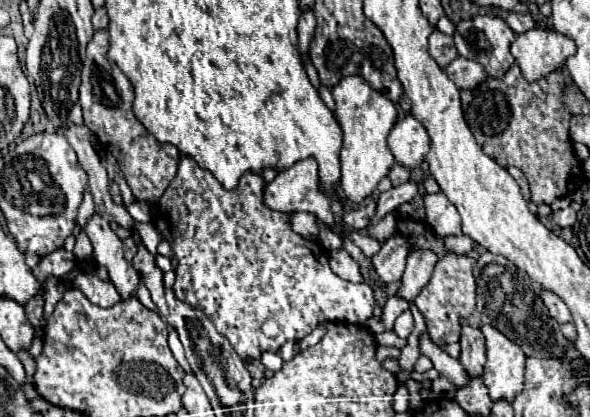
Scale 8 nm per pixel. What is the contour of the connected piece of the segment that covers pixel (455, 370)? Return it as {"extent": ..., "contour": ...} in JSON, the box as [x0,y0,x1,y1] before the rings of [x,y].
{"extent":[419,332,467,386],"contour":[[[423,332],[423,334],[419,336],[419,350],[421,350],[421,354],[425,354],[425,356],[433,362],[435,370],[437,370],[441,376],[449,378],[455,386],[467,384],[467,372],[465,372],[465,368],[461,366],[461,362],[455,360],[455,358],[451,358],[449,354],[445,354],[439,346],[435,346],[435,342],[431,342],[431,338],[429,338],[427,332]]]}

